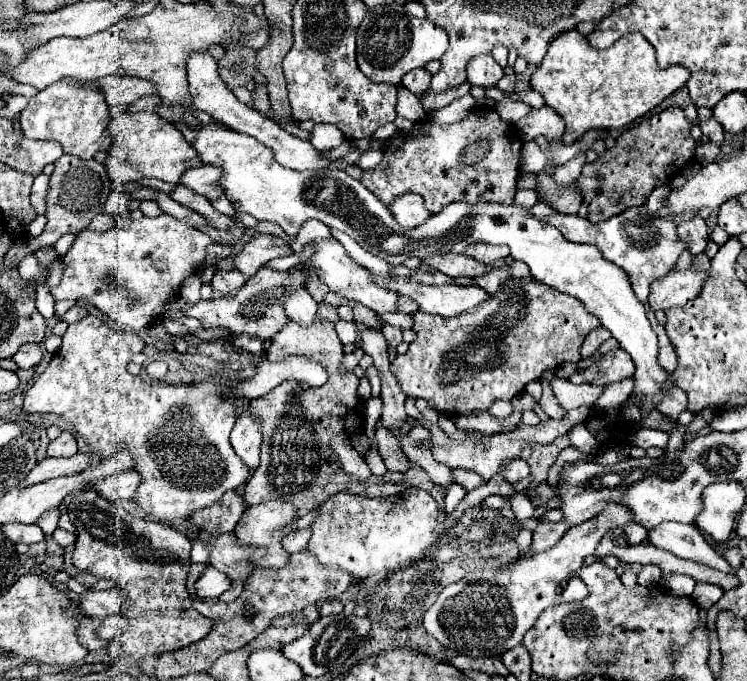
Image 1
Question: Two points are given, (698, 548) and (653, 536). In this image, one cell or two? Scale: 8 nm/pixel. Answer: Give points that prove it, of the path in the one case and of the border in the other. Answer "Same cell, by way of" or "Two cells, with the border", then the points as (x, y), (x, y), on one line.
Same cell, by way of (686, 548)

